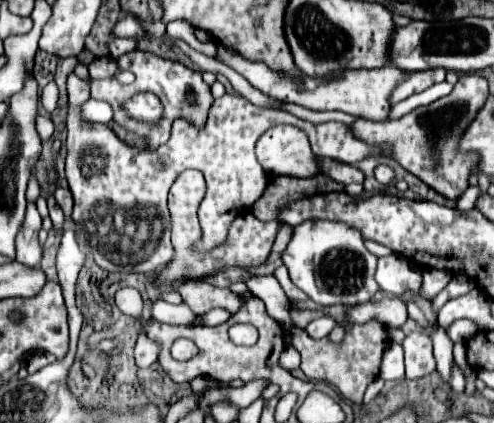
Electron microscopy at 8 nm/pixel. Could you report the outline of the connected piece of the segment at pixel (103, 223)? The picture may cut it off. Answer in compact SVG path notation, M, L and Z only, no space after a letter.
M68 75L68 155L66 155L66 179L74 195L74 229L78 241L90 247L94 261L110 273L154 273L166 267L174 257L170 243L170 215L166 207L168 191L174 179L186 169L198 169L206 177L206 197L200 205L202 237L198 239L198 251L216 249L226 241L232 221L250 211L254 201L264 193L270 183L268 173L256 167L256 141L270 127L290 123L306 131L316 157L330 157L342 163L354 163L376 153L374 147L352 137L344 123L320 123L302 121L286 111L256 107L242 95L224 95L214 101L208 113L206 127L196 129L186 119L172 123L172 135L168 143L156 151L138 151L122 143L108 125L86 125L80 119L80 105L90 99L88 85L76 75Z

